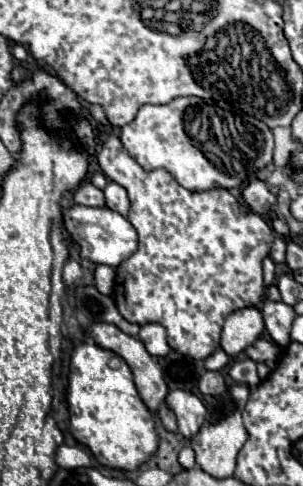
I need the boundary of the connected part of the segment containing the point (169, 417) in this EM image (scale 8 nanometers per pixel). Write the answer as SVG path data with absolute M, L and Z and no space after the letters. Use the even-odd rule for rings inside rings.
M161 404L159 406L159 418L161 418L161 424L167 432L177 432L177 420L175 420L175 414L165 406Z

